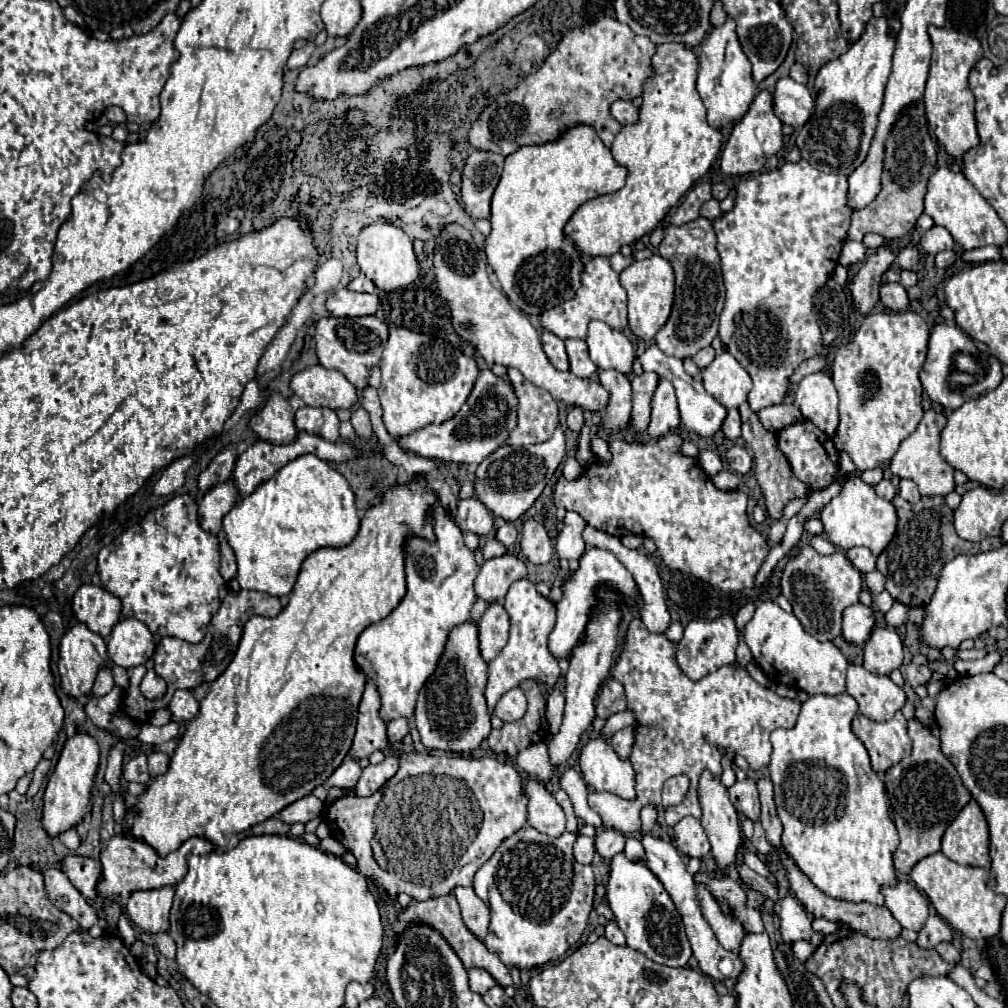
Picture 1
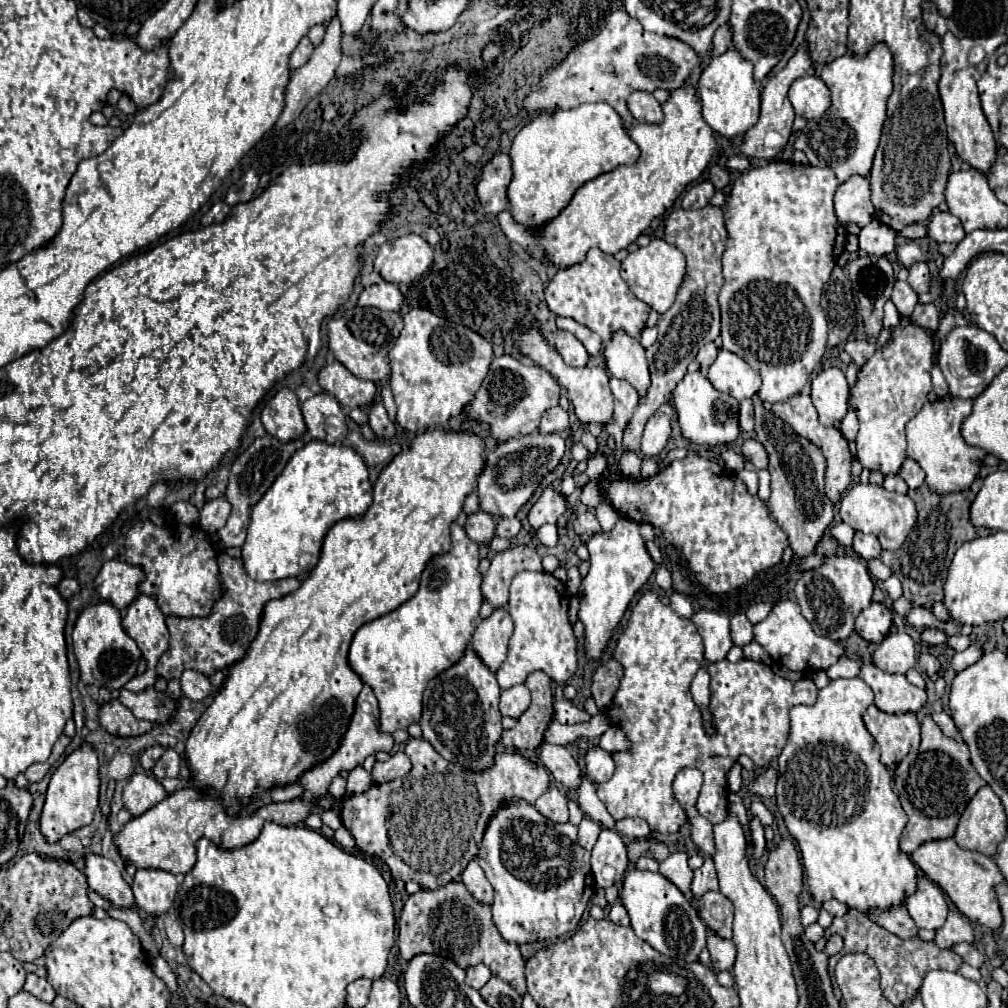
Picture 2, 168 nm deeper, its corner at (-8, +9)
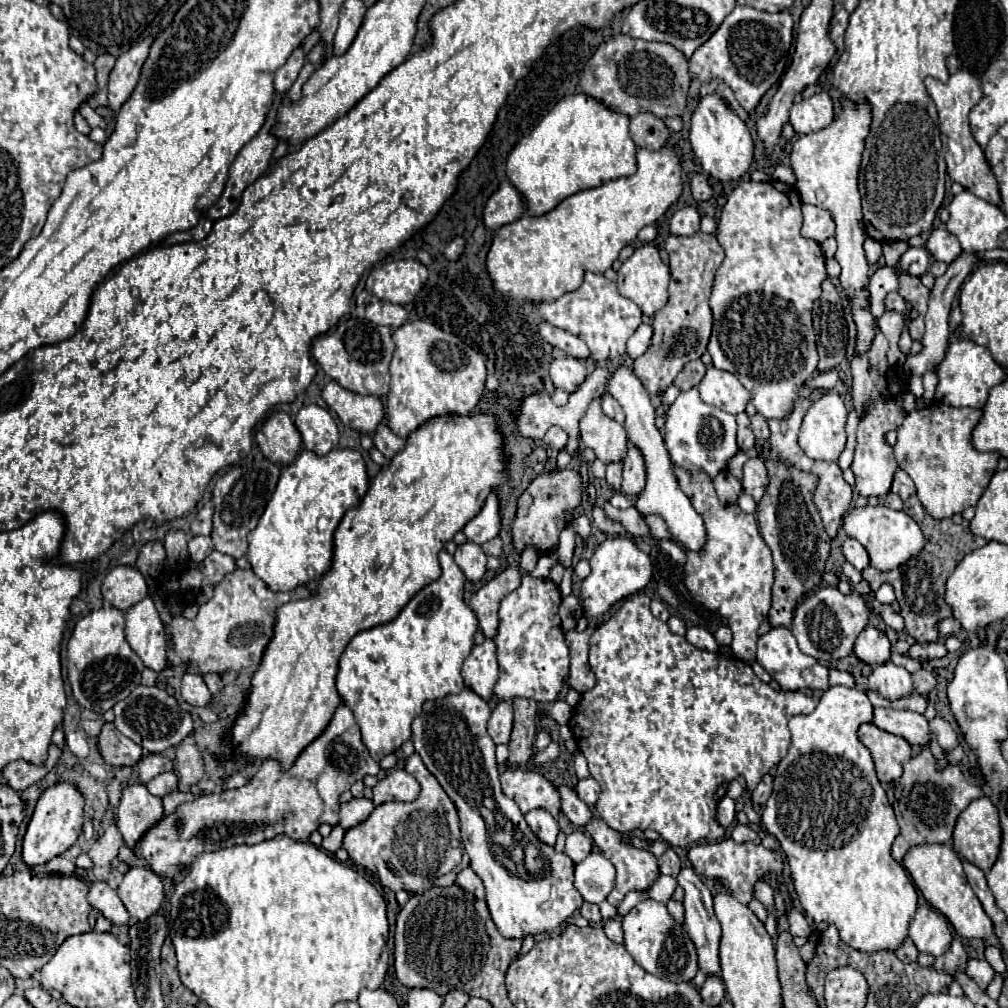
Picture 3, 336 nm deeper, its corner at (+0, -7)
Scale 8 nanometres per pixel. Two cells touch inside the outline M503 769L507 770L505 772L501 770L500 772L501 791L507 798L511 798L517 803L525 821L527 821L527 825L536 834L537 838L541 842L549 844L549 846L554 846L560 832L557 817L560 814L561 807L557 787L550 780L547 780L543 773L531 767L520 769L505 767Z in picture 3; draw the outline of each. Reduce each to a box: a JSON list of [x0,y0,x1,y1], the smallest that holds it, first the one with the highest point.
[[500,767,561,817],[524,808,560,846]]

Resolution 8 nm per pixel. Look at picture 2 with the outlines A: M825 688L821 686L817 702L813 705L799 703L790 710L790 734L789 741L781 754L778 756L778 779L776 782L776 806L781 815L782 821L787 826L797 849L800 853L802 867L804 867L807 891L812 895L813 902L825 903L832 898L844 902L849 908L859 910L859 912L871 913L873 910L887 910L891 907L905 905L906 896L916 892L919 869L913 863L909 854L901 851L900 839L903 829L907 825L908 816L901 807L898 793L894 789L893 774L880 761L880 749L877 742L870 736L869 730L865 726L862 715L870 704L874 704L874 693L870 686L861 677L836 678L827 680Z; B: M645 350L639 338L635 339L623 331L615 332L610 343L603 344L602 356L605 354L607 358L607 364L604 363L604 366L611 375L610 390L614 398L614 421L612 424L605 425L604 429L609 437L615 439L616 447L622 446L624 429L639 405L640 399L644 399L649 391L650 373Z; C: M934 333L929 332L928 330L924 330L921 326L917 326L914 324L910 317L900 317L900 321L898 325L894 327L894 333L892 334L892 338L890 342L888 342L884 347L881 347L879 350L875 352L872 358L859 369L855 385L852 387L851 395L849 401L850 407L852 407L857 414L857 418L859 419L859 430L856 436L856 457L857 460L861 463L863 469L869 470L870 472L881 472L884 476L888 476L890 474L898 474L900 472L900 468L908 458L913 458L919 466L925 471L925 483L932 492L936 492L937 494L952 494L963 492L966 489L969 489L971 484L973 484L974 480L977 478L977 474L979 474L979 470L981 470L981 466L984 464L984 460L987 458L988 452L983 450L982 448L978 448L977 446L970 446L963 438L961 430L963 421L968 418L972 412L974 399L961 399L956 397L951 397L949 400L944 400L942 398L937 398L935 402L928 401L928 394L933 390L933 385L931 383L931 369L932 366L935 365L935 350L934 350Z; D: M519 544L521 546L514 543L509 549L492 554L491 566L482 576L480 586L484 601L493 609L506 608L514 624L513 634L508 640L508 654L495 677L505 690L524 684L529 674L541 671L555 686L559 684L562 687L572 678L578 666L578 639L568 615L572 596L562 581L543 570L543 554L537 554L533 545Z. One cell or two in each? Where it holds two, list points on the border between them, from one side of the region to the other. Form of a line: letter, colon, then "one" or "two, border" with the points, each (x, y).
A: one
B: two, border (611, 376), (624, 379), (637, 392), (640, 398)
C: two, border (928, 401), (905, 425), (905, 453), (907, 456)
D: two, border (543, 571), (523, 570), (518, 573), (511, 580), (506, 607)

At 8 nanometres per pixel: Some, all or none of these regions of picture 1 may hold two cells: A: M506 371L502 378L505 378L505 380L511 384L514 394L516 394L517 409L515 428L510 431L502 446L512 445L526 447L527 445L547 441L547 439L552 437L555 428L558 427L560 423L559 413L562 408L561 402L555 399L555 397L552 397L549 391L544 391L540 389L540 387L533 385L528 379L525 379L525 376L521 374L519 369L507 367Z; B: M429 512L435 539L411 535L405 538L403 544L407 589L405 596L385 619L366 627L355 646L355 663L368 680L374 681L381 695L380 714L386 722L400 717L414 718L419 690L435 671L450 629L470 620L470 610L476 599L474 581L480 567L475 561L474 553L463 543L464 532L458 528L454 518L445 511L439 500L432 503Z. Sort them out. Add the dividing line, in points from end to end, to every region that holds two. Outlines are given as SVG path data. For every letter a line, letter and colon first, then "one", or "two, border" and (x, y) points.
A: one
B: one

